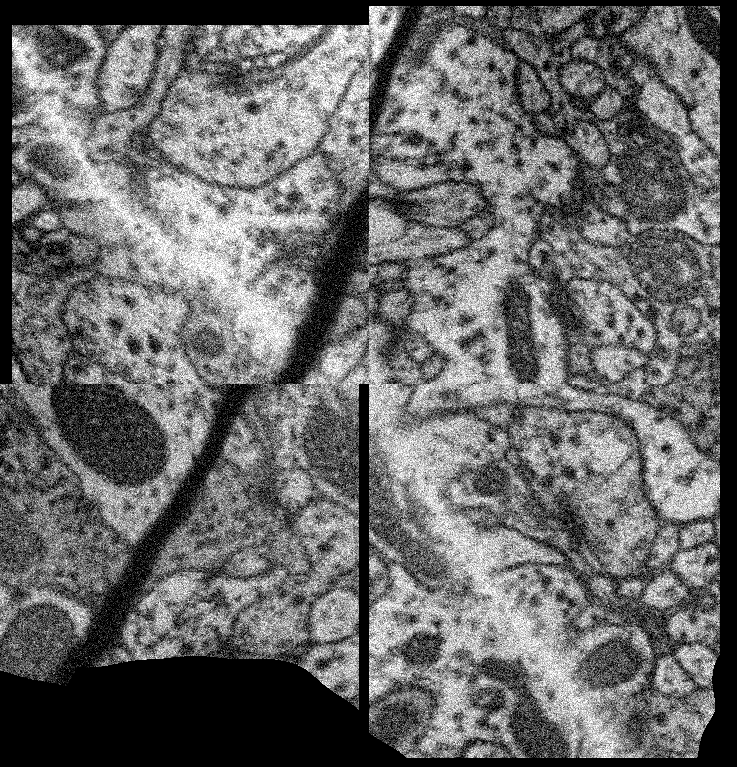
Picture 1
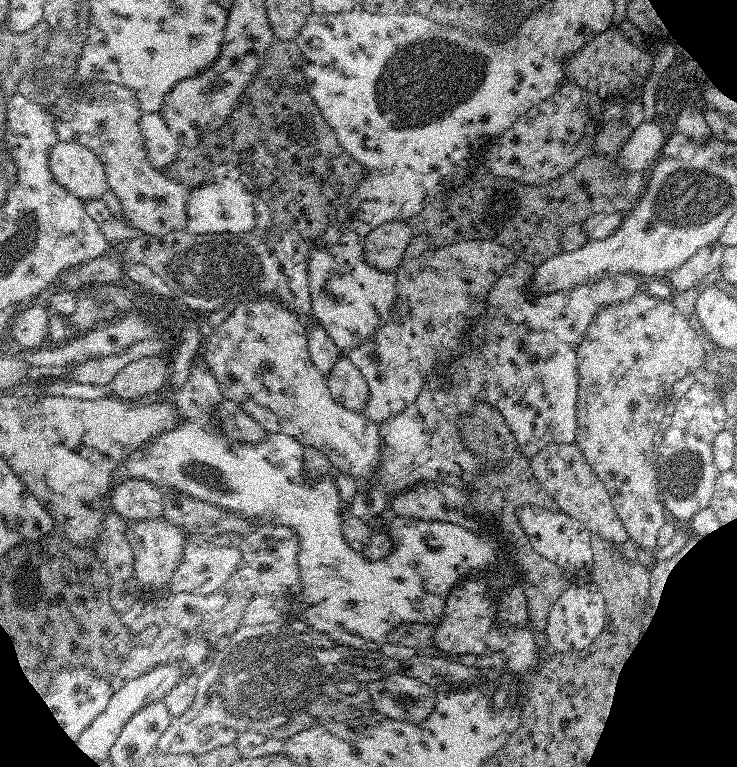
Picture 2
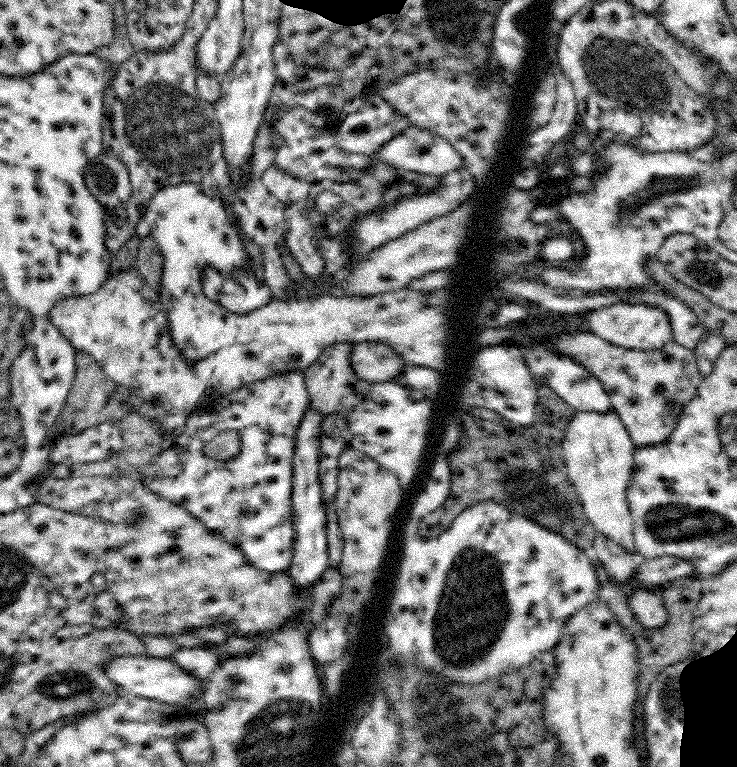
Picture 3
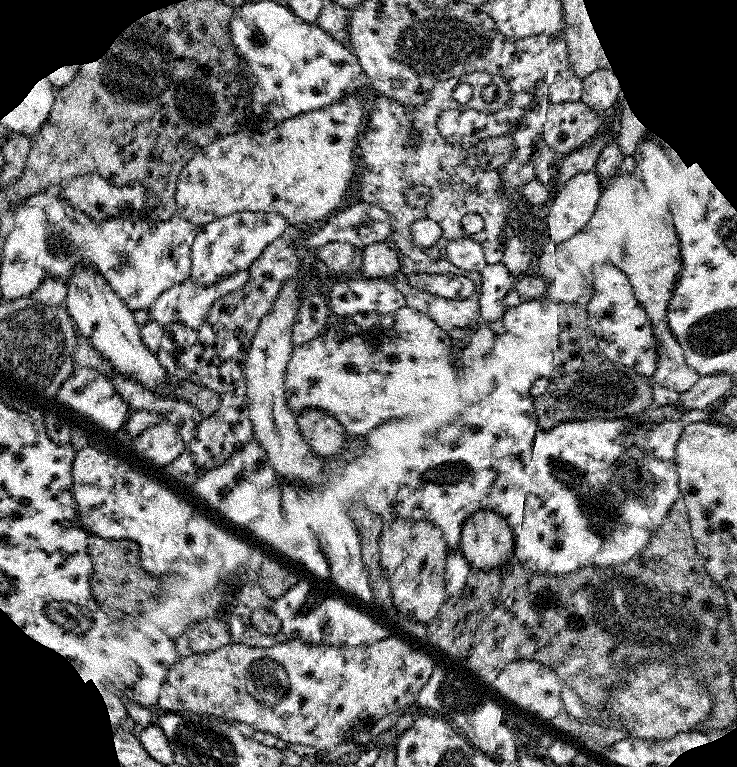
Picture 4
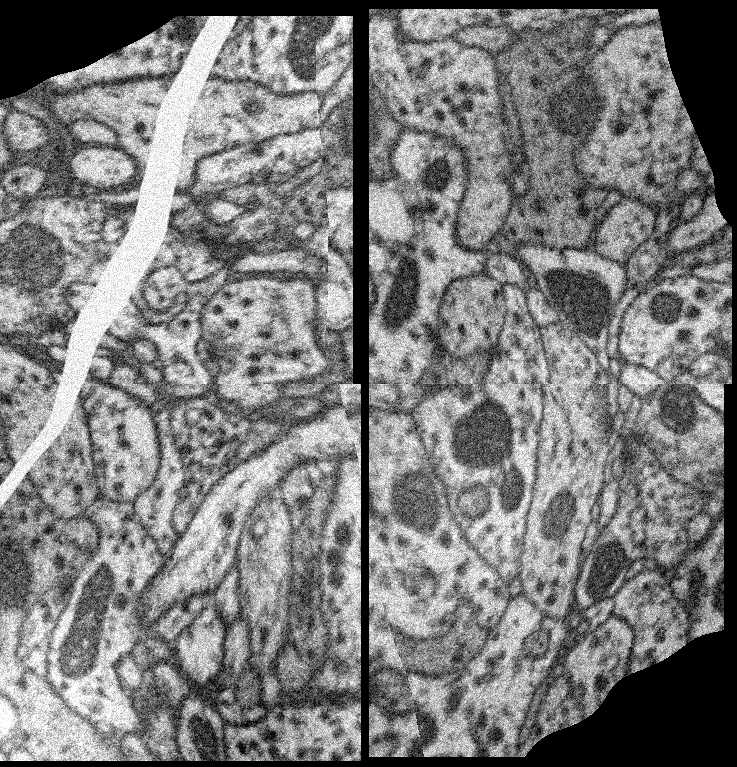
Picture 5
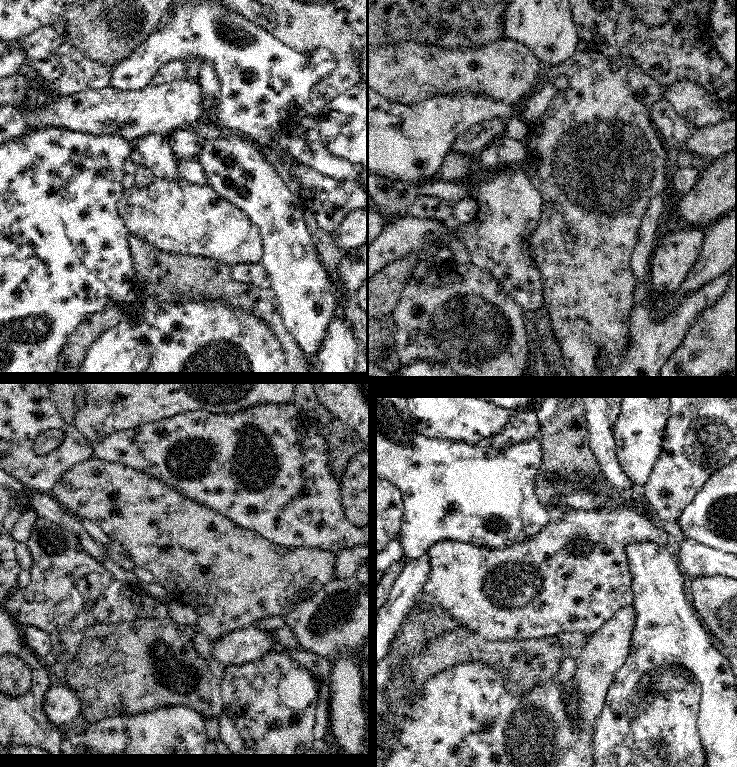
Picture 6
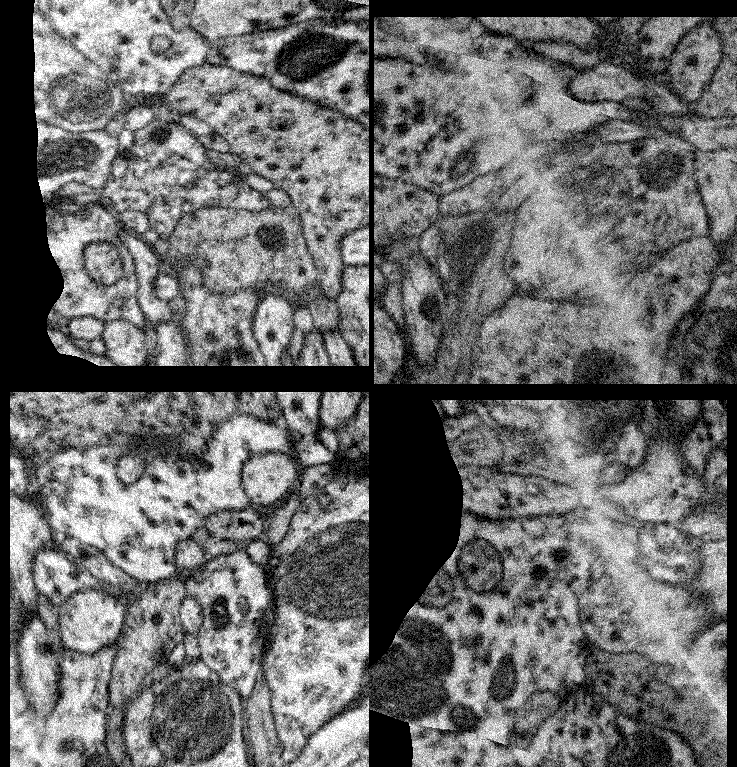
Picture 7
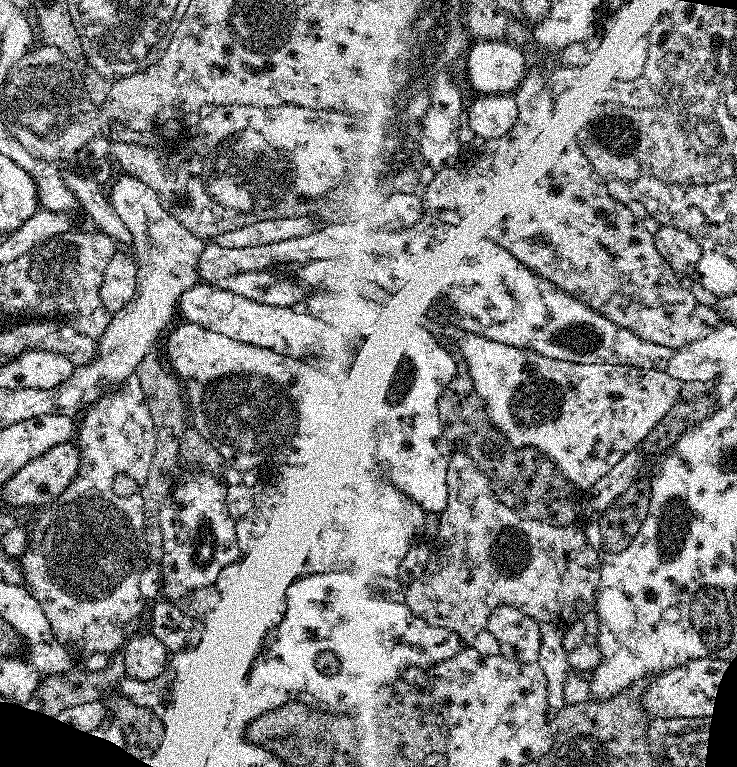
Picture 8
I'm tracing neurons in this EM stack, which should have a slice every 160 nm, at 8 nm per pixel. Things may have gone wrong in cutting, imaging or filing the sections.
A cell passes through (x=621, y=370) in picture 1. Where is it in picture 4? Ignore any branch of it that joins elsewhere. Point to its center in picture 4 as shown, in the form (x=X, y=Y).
(x=145, y=262)

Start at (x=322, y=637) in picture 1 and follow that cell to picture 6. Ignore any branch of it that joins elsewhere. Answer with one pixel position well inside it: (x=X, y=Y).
(x=673, y=260)

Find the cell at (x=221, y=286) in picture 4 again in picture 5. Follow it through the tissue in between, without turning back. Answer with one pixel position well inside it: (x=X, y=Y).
(x=155, y=505)

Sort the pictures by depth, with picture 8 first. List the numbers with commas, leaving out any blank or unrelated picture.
8, 7, 6, 5, 4, 3, 2, 1

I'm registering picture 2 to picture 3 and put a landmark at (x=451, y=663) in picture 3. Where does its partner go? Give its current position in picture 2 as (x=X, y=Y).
(x=459, y=71)

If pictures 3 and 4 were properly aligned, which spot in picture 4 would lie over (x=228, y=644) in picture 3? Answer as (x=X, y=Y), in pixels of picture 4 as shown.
(x=382, y=733)

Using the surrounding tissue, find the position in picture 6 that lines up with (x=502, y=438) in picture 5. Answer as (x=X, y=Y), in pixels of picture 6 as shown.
(x=242, y=472)

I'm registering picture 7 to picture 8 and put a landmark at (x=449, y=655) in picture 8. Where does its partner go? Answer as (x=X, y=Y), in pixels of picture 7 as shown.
(x=721, y=524)

